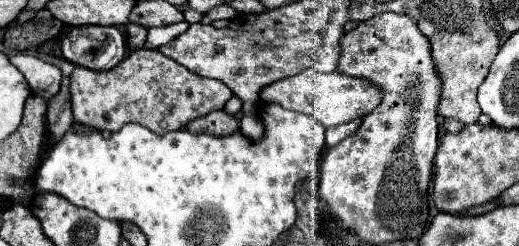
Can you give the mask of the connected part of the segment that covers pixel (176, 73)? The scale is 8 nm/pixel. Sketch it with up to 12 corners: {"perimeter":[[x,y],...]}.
{"perimeter":[[161,51],[71,73],[75,123],[157,135],[231,99]]}

